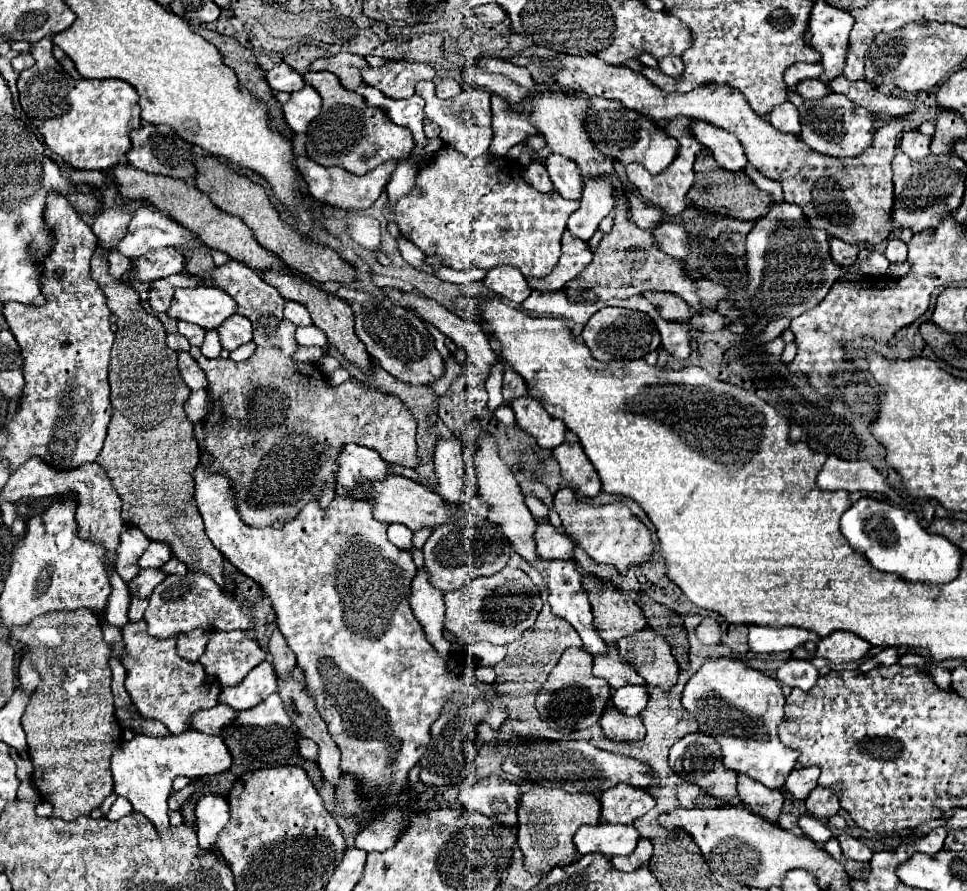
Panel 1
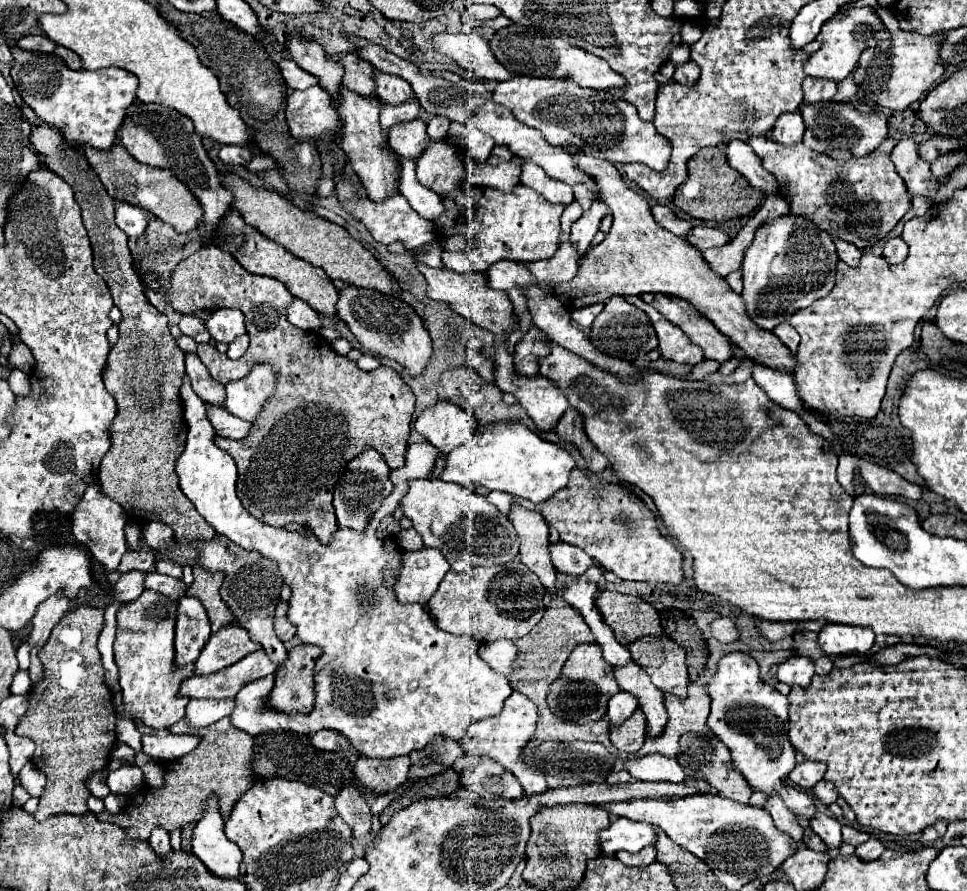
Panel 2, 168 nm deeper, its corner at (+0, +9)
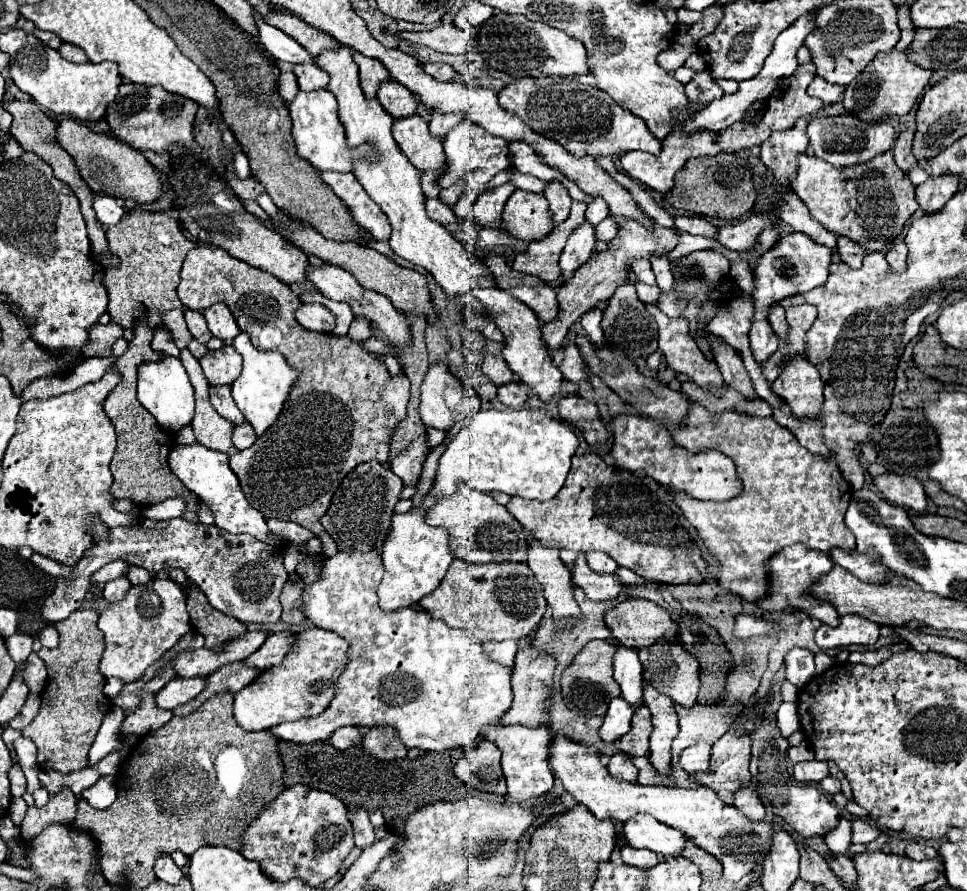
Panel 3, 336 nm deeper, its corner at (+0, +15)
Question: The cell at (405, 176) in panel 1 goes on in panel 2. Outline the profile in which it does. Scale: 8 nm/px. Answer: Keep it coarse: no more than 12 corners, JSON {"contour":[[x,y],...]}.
{"contour":[[416,98],[390,106],[380,102],[380,125],[394,124],[416,118],[420,104]]}

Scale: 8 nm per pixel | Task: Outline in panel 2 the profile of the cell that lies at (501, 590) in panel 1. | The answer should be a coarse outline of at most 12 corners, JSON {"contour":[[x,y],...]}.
{"contour":[[518,558],[450,570],[428,608],[478,642],[526,636],[544,586]]}

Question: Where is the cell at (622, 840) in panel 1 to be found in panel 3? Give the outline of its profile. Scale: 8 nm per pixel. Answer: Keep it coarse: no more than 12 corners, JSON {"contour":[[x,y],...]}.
{"contour":[[638,814],[622,824],[628,846],[678,856],[682,832]]}

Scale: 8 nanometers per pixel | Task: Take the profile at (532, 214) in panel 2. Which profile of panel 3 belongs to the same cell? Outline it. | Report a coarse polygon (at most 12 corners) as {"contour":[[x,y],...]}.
{"contour":[[512,192],[502,228],[524,244],[554,220],[544,194]]}

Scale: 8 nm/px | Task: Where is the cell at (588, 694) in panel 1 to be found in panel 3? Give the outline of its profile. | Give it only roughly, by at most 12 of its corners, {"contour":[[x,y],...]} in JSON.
{"contour":[[590,640],[564,670],[564,704],[604,716],[620,686],[614,642]]}

